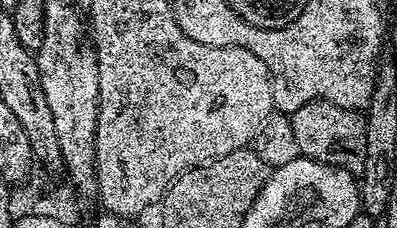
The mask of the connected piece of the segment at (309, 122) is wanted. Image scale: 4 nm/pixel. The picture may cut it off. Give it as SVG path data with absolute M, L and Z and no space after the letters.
M312 100L299 106L299 110L289 116L289 121L295 130L295 142L299 142L301 155L327 166L361 173L367 146L367 126L365 116L358 109L335 106L335 102L326 100Z

